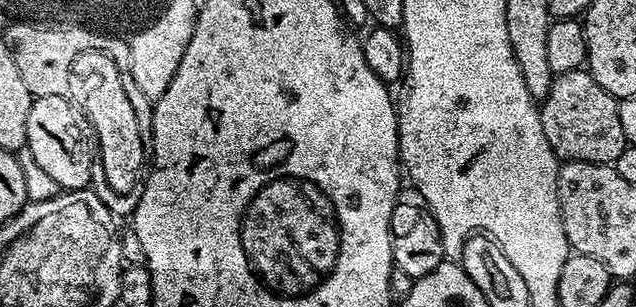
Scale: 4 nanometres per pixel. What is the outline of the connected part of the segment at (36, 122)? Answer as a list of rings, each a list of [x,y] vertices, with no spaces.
[[[36,96],[29,106],[29,122],[27,123],[27,147],[33,152],[33,160],[49,174],[61,190],[86,188],[92,182],[93,172],[93,133],[83,109],[67,96]]]

